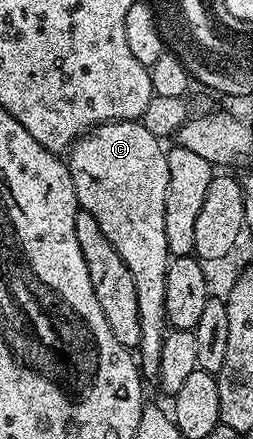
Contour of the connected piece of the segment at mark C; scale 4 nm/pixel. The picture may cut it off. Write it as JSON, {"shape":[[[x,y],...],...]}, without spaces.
{"shape":[[[109,120],[80,136],[69,149],[73,190],[77,194],[80,209],[97,218],[101,234],[113,242],[113,250],[121,254],[121,262],[125,262],[125,266],[129,266],[129,274],[133,274],[133,283],[137,286],[137,314],[141,314],[137,363],[142,375],[147,378],[158,377],[163,337],[169,331],[165,314],[165,278],[169,263],[165,242],[165,194],[169,190],[169,162],[164,145],[159,144],[162,144],[160,137],[149,134],[139,120]]]}

